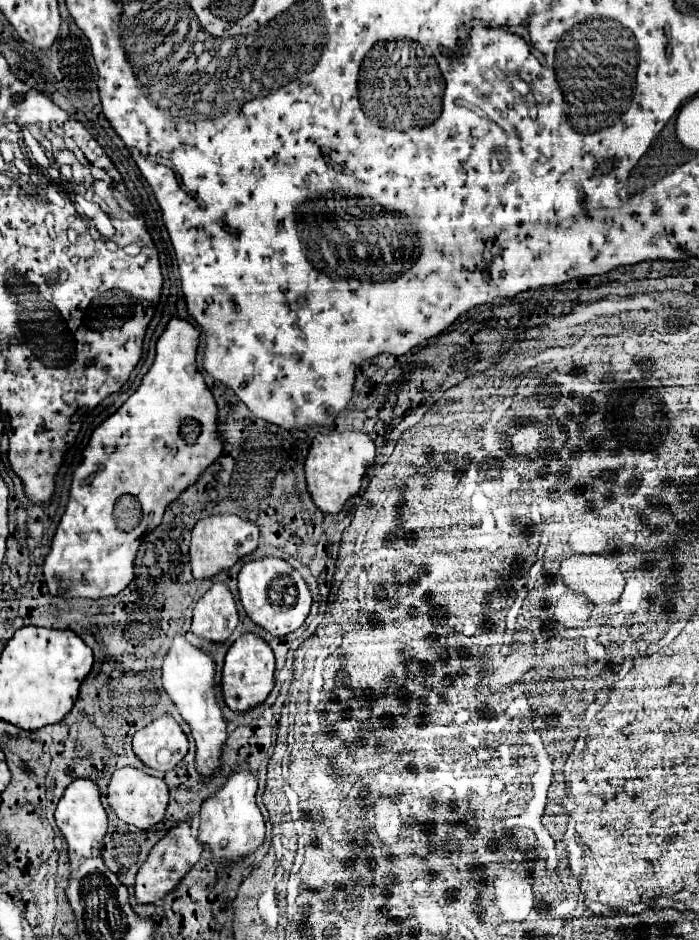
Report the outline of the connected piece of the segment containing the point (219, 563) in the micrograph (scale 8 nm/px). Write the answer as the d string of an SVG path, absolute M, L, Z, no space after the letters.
M215 514L201 518L195 528L191 530L191 548L189 548L189 558L191 558L191 568L195 578L209 578L215 576L217 572L231 568L241 556L251 554L259 544L259 528L257 524L243 520L241 516L235 514Z

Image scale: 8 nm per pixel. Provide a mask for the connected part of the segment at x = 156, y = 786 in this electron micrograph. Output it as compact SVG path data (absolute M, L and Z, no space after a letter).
M123 766L111 774L107 788L109 788L107 802L117 814L117 818L121 818L123 822L133 824L137 828L151 828L163 820L169 802L169 792L167 792L167 784L161 778L153 778L133 766Z

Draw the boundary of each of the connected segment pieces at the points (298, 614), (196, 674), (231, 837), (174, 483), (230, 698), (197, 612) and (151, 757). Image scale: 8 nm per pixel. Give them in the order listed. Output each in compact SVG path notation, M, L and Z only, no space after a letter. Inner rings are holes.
M263 556L257 560L249 560L243 564L239 572L239 598L247 612L247 616L269 630L273 636L285 636L295 632L311 610L311 590L303 580L301 572L295 570L287 560L277 556Z
M177 634L173 640L173 646L169 648L165 660L163 660L163 676L161 676L163 688L177 706L183 720L189 724L191 734L197 744L197 756L195 756L195 768L203 776L211 776L219 768L219 750L223 742L227 740L225 730L225 718L221 714L221 706L215 698L215 662L209 652L203 648L193 646L185 640L183 634Z
M237 764L229 774L227 782L209 798L203 800L199 812L199 840L207 844L215 860L239 860L251 854L265 838L265 822L255 804L257 792L257 770L251 770L247 764Z
M171 318L157 340L153 366L143 376L137 392L93 430L83 460L73 470L73 474L79 476L73 476L63 518L43 564L51 594L65 592L69 596L97 600L115 596L127 588L133 580L133 560L143 534L157 528L167 504L219 458L217 406L203 376L197 372L197 342L199 330L193 328L193 324ZM185 418L193 418L201 424L201 436L191 446L179 438L179 426ZM123 492L135 494L143 508L141 524L131 532L119 530L113 518L115 498Z
M253 632L239 636L239 640L235 640L225 654L225 666L223 666L223 678L221 678L225 704L235 712L243 712L261 704L275 684L273 672L275 672L275 658L273 658L271 646Z
M225 582L213 586L201 596L193 608L193 634L209 642L225 642L237 626L235 598Z
M161 716L137 730L133 752L155 770L171 770L187 754L187 736L171 716Z

